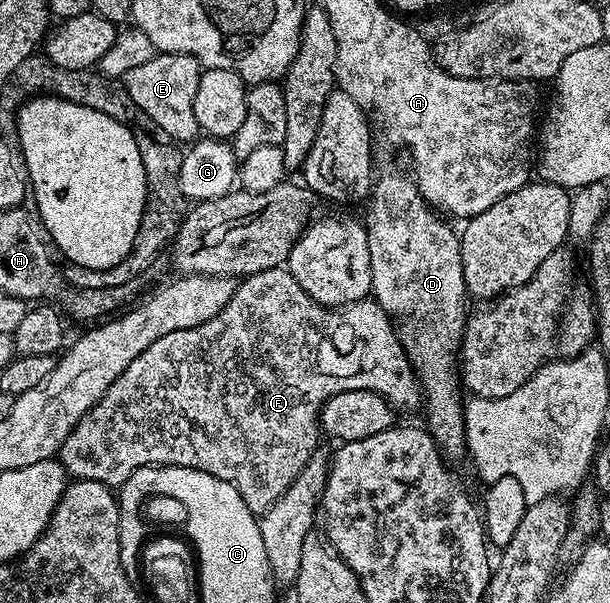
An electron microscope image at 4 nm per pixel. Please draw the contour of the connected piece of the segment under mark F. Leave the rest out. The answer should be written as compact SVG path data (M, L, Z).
M280 265L273 269L265 269L256 275L246 276L236 286L233 297L221 309L221 313L217 313L217 317L193 329L165 333L165 337L153 341L153 345L149 345L149 349L145 349L145 353L141 353L141 357L137 357L137 361L133 361L133 365L129 365L129 369L125 369L125 373L121 373L117 381L113 381L113 385L109 385L101 401L97 401L97 405L93 405L93 409L89 409L89 413L85 413L85 417L77 421L73 433L65 437L57 458L72 480L101 481L106 487L112 489L122 487L124 481L142 467L201 469L201 473L209 473L213 477L221 477L221 481L232 483L237 493L241 493L241 501L245 501L252 515L262 517L273 505L273 501L277 501L277 497L281 497L281 493L285 493L285 489L293 485L301 469L305 469L309 458L307 442L310 441L311 434L319 427L319 410L323 407L323 402L337 393L353 389L377 393L399 413L411 411L415 406L417 408L420 406L419 381L415 378L415 372L411 369L403 343L399 340L396 324L387 314L386 309L371 297L350 303L347 307L328 309L321 306L317 301L313 301L313 297L309 297L309 293L305 293L305 289L301 289L301 285L297 285L297 281L291 276L286 266Z

